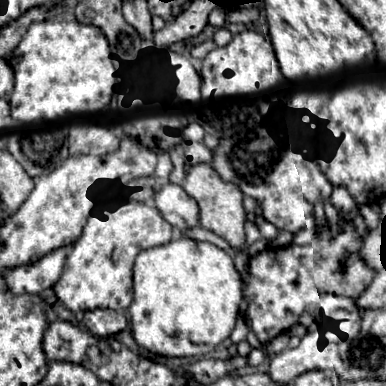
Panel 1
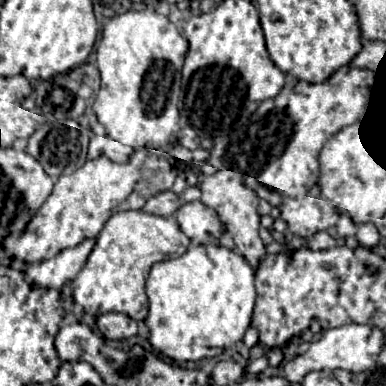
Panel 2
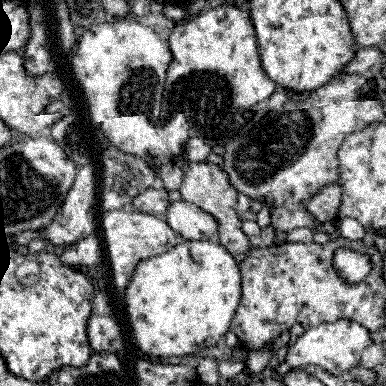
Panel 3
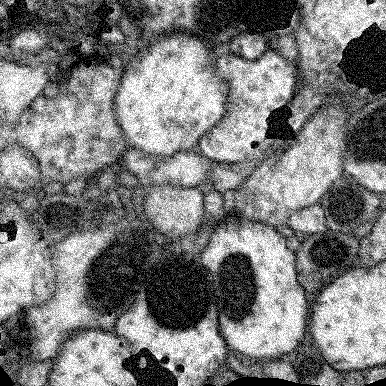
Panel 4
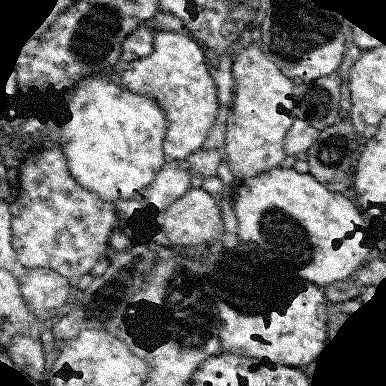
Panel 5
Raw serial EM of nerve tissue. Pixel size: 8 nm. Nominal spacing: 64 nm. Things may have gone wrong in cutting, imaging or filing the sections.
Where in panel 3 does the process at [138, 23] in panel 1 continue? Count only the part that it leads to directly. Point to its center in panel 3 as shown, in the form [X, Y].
[113, 2]

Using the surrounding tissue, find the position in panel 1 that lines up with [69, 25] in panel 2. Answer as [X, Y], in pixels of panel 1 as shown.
[88, 71]

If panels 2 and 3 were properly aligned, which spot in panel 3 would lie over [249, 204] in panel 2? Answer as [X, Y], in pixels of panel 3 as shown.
[228, 203]

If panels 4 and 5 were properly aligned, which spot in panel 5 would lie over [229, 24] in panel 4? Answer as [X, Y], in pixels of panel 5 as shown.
[110, 42]

